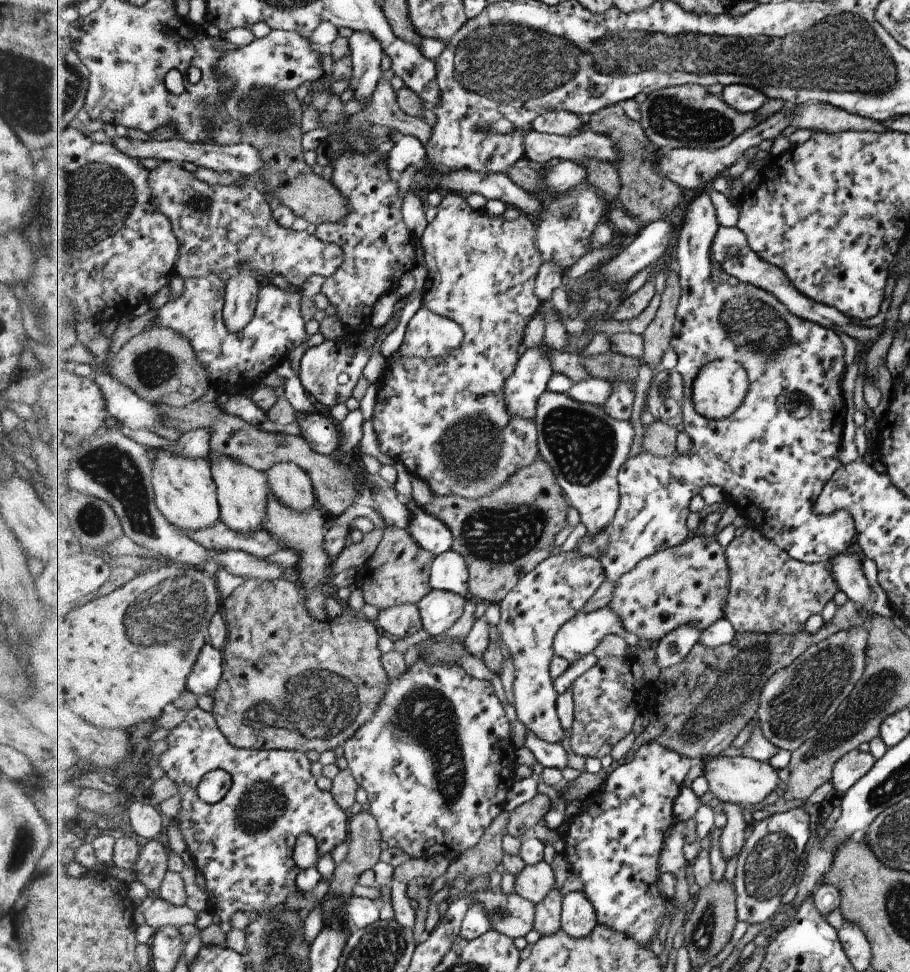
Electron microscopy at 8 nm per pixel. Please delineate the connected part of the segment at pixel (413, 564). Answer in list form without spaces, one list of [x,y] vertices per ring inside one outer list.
[[[397,525],[387,526],[376,553],[361,568],[359,586],[365,600],[383,611],[407,603],[418,604],[432,590],[430,576],[436,556],[422,549],[411,535]]]

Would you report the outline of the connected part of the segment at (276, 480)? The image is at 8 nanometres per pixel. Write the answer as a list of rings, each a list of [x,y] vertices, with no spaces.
[[[282,462],[268,471],[271,490],[291,508],[305,512],[313,508],[317,493],[310,474],[298,464]]]

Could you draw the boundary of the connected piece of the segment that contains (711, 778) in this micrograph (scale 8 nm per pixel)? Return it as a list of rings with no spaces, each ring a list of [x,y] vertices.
[[[715,756],[706,758],[704,764],[703,776],[707,778],[709,786],[707,789],[721,802],[737,803],[744,806],[761,805],[766,802],[767,796],[771,792],[775,792],[776,796],[782,794],[784,785],[779,780],[779,770],[775,770],[771,764],[761,762],[753,757],[738,757]]]

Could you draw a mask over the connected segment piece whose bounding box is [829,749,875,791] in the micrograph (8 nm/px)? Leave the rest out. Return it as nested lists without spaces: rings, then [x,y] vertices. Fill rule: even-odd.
[[[858,749],[847,752],[834,764],[833,774],[829,780],[833,790],[846,791],[854,782],[869,772],[874,762],[869,752]]]

